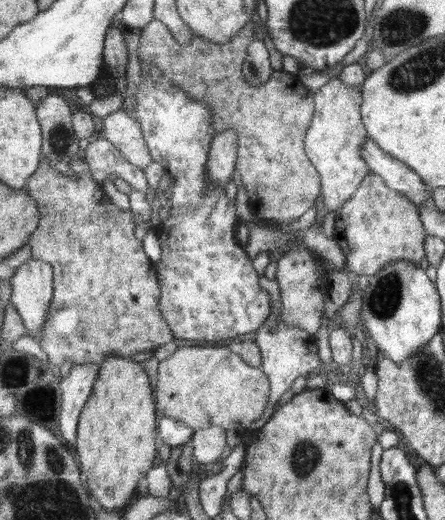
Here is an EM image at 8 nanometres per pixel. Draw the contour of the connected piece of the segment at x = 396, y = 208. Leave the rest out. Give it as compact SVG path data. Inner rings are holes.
M377 174L365 175L355 192L334 212L333 240L343 253L345 269L357 275L373 275L389 262L403 261L419 266L424 260L423 241L426 237L416 207L403 193L385 186L383 179Z

